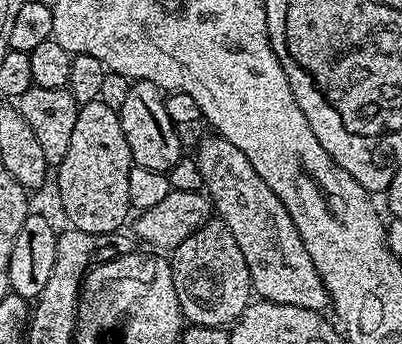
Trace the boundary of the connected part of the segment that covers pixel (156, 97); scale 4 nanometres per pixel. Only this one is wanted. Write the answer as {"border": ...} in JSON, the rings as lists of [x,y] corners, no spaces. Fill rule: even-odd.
{"border":[[[145,79],[135,80],[126,93],[119,109],[122,133],[126,133],[126,145],[130,145],[133,164],[142,169],[154,169],[167,173],[182,157],[180,138],[166,113],[165,92]]]}

